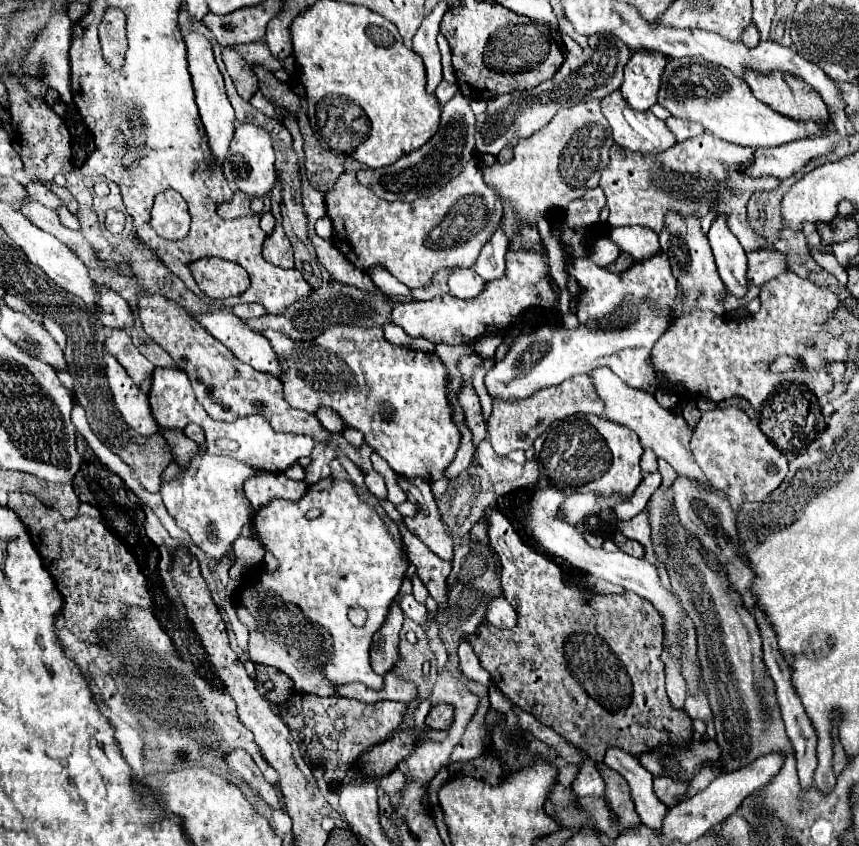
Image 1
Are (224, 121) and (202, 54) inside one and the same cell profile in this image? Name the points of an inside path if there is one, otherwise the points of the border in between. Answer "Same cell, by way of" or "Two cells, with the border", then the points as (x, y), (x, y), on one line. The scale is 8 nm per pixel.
Same cell, by way of (210, 88)

